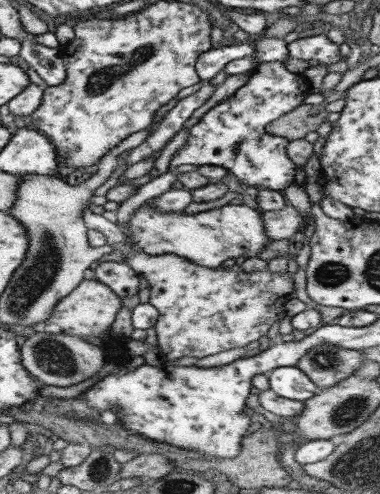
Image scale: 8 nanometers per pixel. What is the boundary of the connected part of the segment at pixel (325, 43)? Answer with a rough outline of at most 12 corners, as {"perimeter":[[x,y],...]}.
{"perimeter":[[325,34],[287,44],[290,58],[340,61],[340,47]]}

